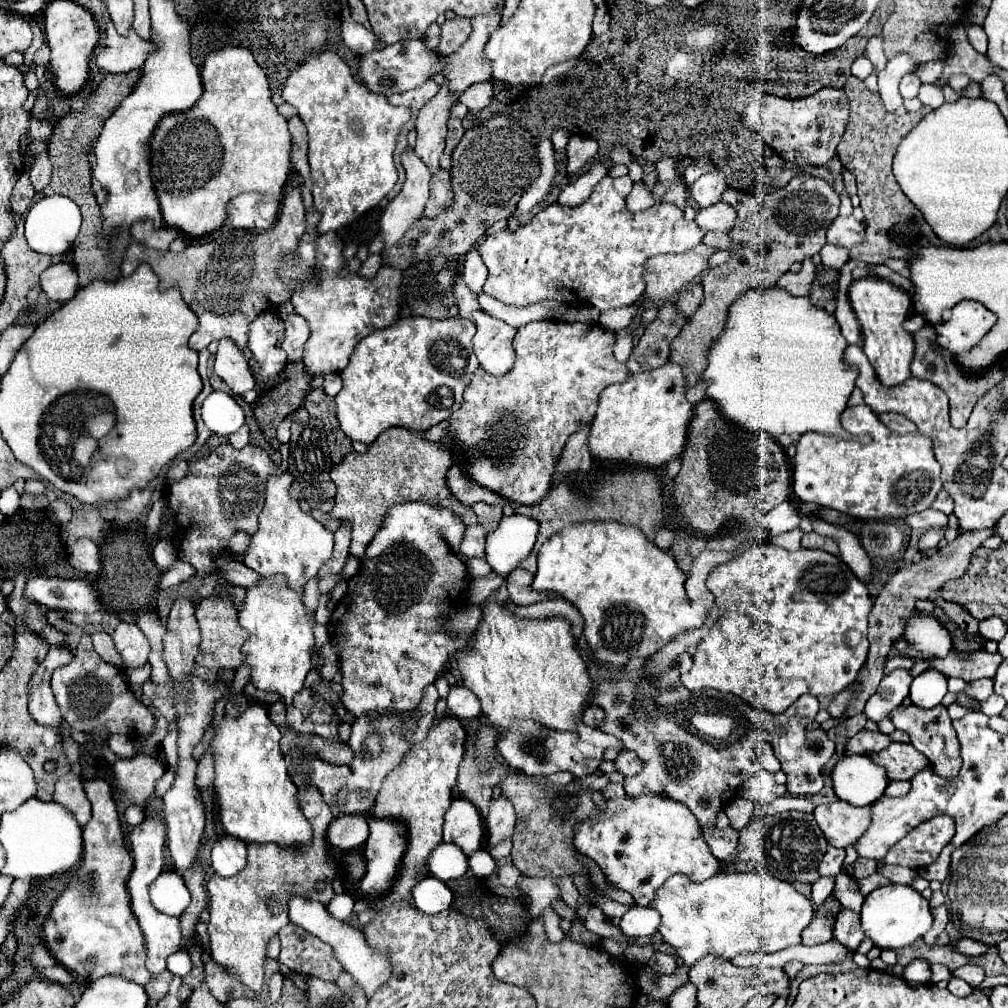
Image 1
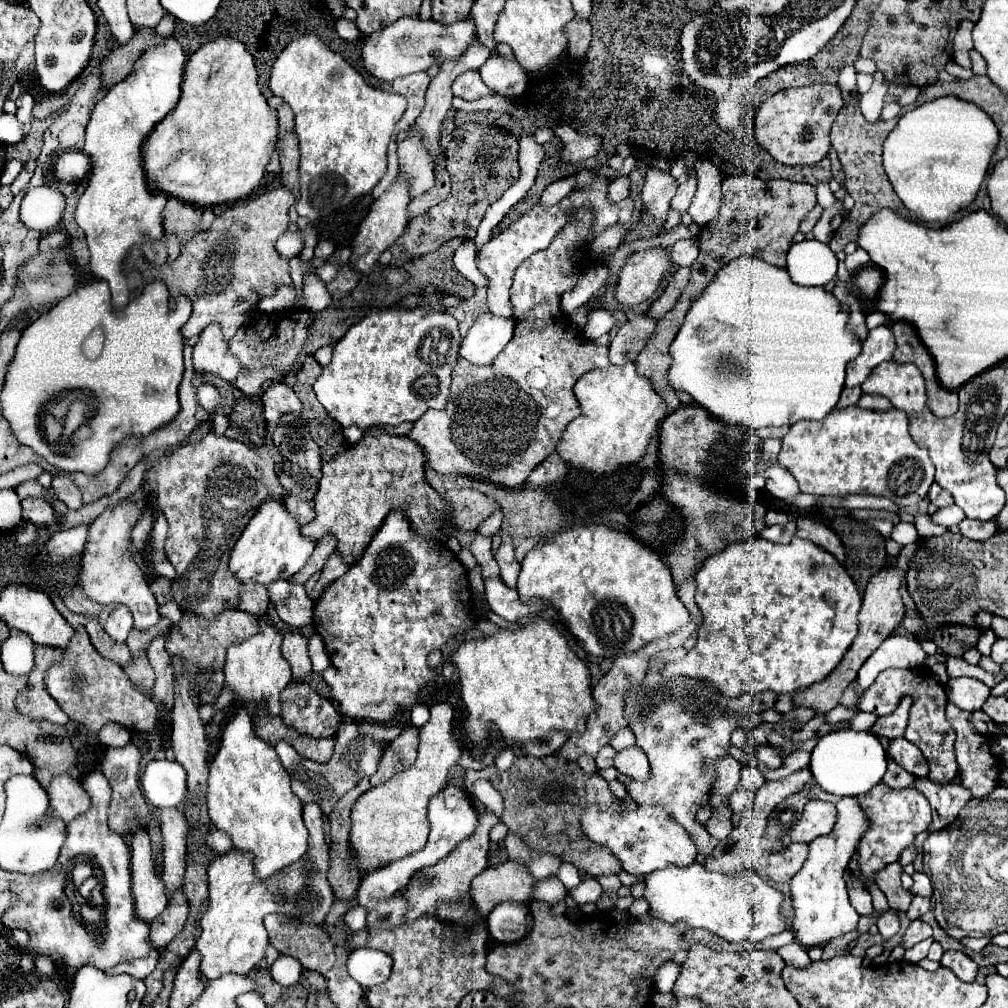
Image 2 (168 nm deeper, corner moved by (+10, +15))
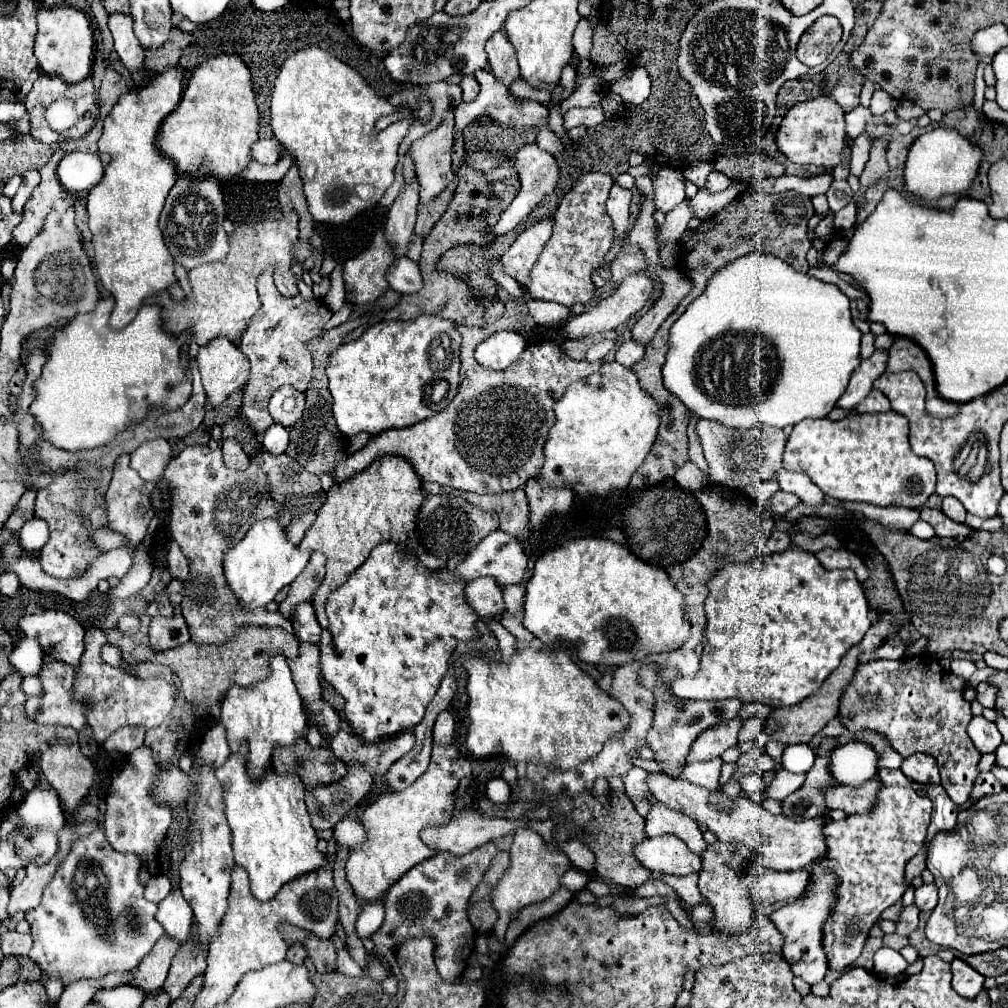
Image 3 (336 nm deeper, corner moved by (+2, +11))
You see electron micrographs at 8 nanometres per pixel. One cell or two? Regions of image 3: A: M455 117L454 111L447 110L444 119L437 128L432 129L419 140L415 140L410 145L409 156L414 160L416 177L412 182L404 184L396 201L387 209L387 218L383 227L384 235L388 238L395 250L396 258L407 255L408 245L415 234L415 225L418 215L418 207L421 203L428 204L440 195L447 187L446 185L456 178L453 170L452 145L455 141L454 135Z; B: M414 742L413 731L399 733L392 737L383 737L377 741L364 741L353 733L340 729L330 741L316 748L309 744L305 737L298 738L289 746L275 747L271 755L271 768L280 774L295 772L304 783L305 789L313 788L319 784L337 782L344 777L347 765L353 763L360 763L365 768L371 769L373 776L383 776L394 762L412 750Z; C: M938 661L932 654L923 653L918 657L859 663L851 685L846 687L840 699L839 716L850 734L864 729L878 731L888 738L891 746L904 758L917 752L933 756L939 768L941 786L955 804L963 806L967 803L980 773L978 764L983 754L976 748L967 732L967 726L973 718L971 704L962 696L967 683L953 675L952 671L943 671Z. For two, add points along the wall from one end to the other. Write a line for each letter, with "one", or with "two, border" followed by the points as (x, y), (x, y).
A: two, border (416, 176), (419, 183), (420, 203)
B: two, border (324, 746), (336, 756), (347, 764)
C: one

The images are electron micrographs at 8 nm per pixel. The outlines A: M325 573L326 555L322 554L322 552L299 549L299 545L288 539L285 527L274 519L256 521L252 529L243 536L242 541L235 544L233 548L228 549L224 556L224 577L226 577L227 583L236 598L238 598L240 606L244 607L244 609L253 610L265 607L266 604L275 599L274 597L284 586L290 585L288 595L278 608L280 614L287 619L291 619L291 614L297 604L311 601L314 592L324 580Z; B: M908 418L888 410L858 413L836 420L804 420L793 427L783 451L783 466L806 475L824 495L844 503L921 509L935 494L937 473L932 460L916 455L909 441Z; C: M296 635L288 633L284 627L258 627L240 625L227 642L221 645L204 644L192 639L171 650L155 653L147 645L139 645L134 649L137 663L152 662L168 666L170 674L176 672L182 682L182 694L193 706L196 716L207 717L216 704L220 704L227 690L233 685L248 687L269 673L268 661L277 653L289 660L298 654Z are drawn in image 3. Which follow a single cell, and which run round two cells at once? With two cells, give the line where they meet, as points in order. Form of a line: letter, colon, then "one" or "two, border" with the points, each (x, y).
A: two, border (312, 551), (302, 571), (288, 584)
B: one
C: one

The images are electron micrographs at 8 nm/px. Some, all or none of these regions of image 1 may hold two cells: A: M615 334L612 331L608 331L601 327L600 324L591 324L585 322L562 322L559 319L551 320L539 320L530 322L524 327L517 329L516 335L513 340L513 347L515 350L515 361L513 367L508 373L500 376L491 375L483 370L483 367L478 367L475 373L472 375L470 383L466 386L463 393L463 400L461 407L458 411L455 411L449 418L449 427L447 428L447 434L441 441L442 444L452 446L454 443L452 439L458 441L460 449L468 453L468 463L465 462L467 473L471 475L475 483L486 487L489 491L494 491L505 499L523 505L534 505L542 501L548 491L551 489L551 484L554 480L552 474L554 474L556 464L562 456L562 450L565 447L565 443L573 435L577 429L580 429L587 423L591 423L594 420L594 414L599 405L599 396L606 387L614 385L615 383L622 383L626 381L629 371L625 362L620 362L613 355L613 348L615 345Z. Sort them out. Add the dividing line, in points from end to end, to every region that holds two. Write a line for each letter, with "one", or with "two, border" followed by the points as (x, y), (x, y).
A: one

